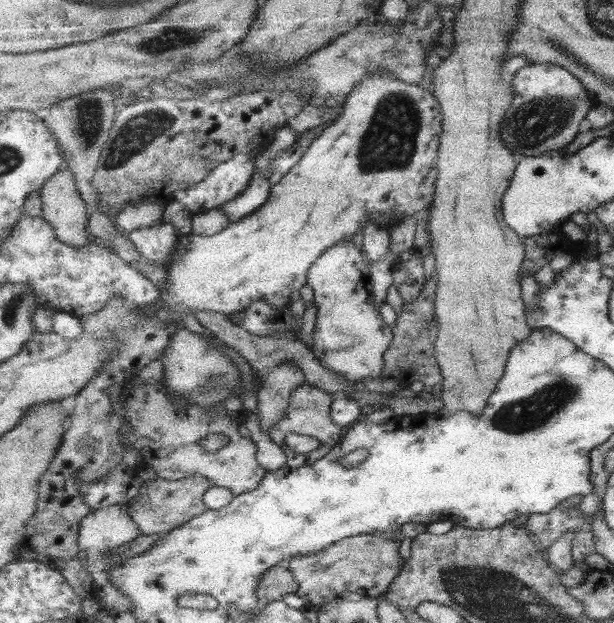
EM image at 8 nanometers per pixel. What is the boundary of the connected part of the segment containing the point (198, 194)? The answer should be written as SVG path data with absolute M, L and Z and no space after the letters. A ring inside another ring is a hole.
M257 150L249 154L238 152L227 162L217 165L207 179L179 190L175 201L184 204L192 212L192 218L232 201L250 185L257 153Z

